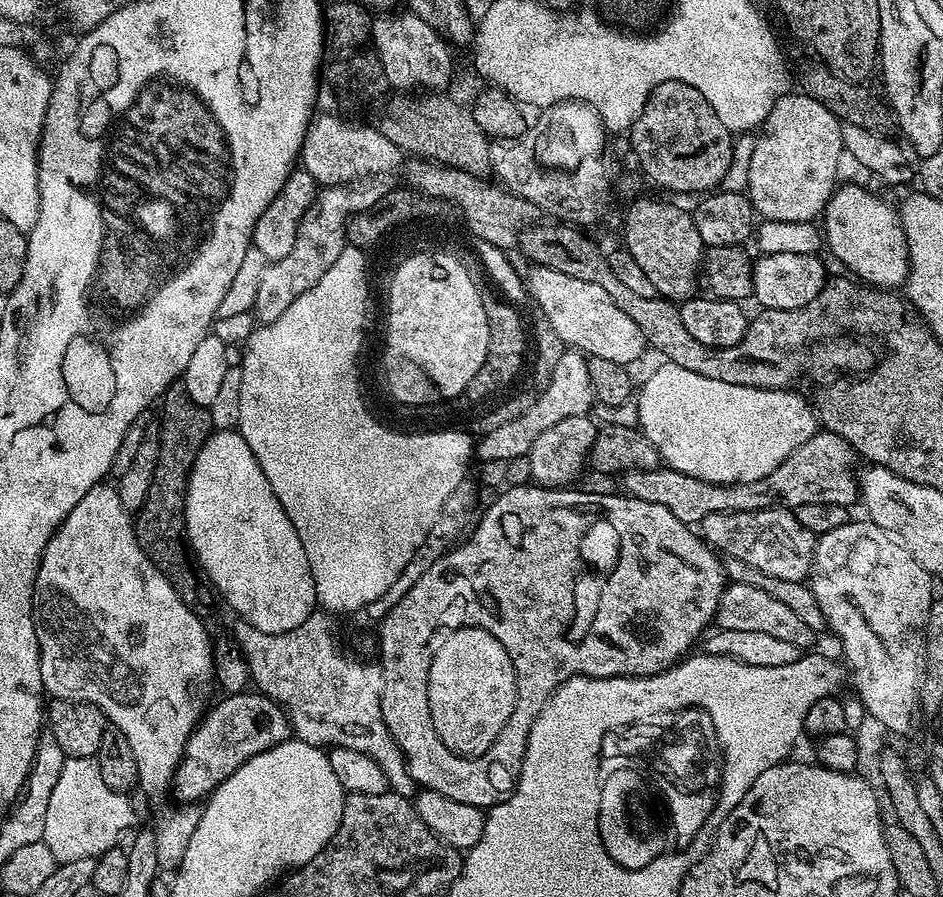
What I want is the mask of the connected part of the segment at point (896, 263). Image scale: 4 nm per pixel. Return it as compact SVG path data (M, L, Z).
M848 184L843 188L843 186L837 187L833 195L830 197L828 204L825 206L824 211L822 213L822 221L824 220L824 232L822 228L822 236L828 239L828 248L833 252L834 255L837 256L838 259L841 260L842 263L845 264L846 267L849 268L847 271L851 273L853 277L857 281L863 282L868 286L875 286L881 290L896 290L896 288L905 283L908 278L908 239L906 238L906 234L902 230L902 222L900 221L900 213L897 211L895 207L892 208L887 204L884 200L879 200L878 197L875 196L872 192L867 192L864 188L859 188L856 184Z

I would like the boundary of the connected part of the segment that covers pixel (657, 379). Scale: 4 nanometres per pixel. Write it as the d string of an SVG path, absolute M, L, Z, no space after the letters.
M667 362L661 363L661 365L661 368L658 369L641 388L639 385L638 400L640 396L640 421L638 421L638 424L646 439L658 450L661 461L663 461L667 467L678 470L682 474L690 474L690 478L705 480L711 484L758 482L762 478L766 478L766 474L770 470L782 466L782 462L786 462L786 458L790 458L790 454L794 454L794 450L798 450L798 446L802 446L802 442L806 442L811 436L816 435L818 431L818 416L814 411L813 405L809 403L809 401L807 404L807 402L796 393L796 390L734 386L730 382L714 382L714 378L702 378L702 374L693 374L690 370L682 370L682 366L674 366Z

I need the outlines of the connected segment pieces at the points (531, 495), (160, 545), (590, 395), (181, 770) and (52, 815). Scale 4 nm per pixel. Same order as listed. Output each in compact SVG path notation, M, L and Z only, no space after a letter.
M535 482L505 487L500 492L504 493L481 516L479 513L467 539L449 548L440 559L428 567L422 578L418 578L418 582L414 582L414 586L410 586L408 593L412 596L412 700L420 700L420 688L428 688L428 671L432 660L430 645L445 624L484 624L484 628L492 628L492 632L496 632L496 636L500 636L500 640L504 640L504 644L512 648L512 656L516 656L516 672L520 672L517 700L540 700L543 704L554 695L557 686L566 683L571 676L653 676L674 667L695 649L692 647L695 646L696 639L698 644L705 635L704 627L715 621L718 602L726 587L725 561L716 549L699 531L678 522L678 518L674 518L674 514L670 514L666 506L654 506L654 502L642 502L627 494L611 496L608 492L568 491L572 490L545 488Z
M180 382L171 384L165 390L159 408L164 417L158 421L158 462L154 466L150 494L146 494L144 505L134 516L138 546L142 546L142 550L151 558L157 570L168 579L170 586L174 586L174 590L182 598L182 602L186 602L189 610L201 618L208 618L215 610L216 604L218 605L218 593L204 567L192 555L192 543L188 540L184 517L184 493L188 490L188 479L198 458L198 450L214 431L211 414L209 409L198 406L198 402L194 402L190 394L186 394L184 385Z
M566 350L562 358L558 358L558 366L554 366L554 374L550 375L550 382L545 392L527 405L525 414L518 417L515 423L508 424L508 427L500 428L488 436L488 440L484 441L483 448L480 449L479 459L510 461L519 456L527 456L528 451L534 446L534 441L538 439L538 434L542 434L542 430L550 430L550 426L562 422L562 418L589 415L593 411L592 404L594 405L594 393L588 369L588 357L583 352Z
M245 690L225 695L223 698L225 700L218 701L209 712L203 715L186 742L184 756L180 759L180 765L176 767L170 785L171 791L173 793L176 791L176 796L180 799L177 801L203 801L205 797L215 792L217 786L225 778L234 774L234 770L238 770L238 766L242 766L250 758L270 750L274 746L278 746L292 736L292 728L288 725L288 716L281 710L280 705L274 703L269 696L264 696L255 690Z
M87 756L86 758L67 757L62 766L62 772L58 774L58 782L54 785L54 790L50 793L50 806L46 810L46 830L44 831L43 842L46 846L50 846L50 854L54 854L61 861L73 860L79 856L99 856L100 853L117 847L121 843L120 835L131 826L136 820L136 812L132 809L132 804L128 801L129 797L123 792L115 792L110 790L110 786L106 786L106 782L102 779L102 770L98 770L98 762L95 756Z

